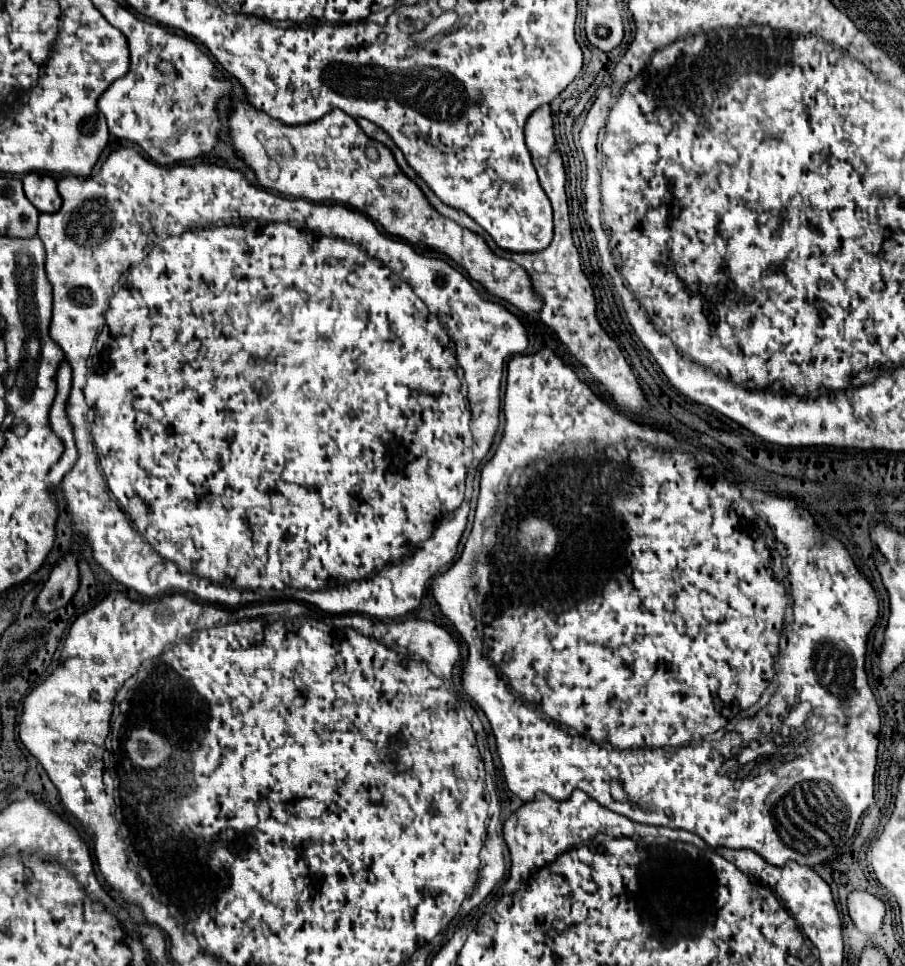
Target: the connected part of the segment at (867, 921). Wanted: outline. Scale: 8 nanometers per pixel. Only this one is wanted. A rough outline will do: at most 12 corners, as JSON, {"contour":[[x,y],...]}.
{"contour":[[853,891],[849,917],[867,935],[881,929],[885,905],[869,891]]}

